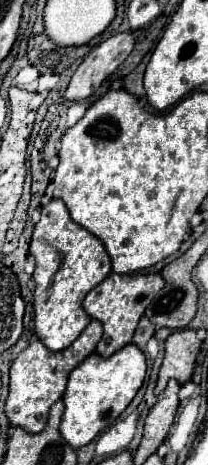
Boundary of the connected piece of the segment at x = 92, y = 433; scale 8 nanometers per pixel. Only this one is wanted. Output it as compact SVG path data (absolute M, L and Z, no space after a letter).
M130 343L110 357L98 357L98 353L88 355L68 377L68 387L64 391L64 415L60 423L62 437L74 447L88 445L100 431L110 427L118 415L128 407L146 377L146 357L138 345Z

